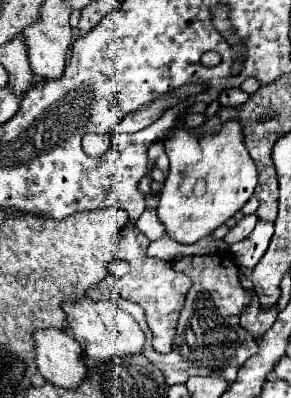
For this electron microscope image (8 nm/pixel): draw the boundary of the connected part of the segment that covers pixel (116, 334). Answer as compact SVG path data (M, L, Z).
M81 298L75 302L65 300L63 310L69 320L69 332L83 348L87 366L95 366L107 358L113 358L113 356L131 356L131 354L143 352L145 334L141 332L139 324L127 312L123 312L119 306L105 302L105 300Z

